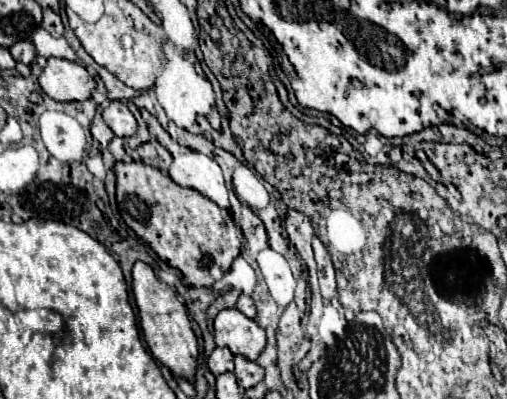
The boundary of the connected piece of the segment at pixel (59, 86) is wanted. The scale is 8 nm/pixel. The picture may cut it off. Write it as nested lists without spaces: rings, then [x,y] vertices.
[[[50,58],[38,82],[44,94],[56,102],[88,100],[92,88],[96,86],[92,74],[88,76],[88,70],[84,66],[62,58]]]

